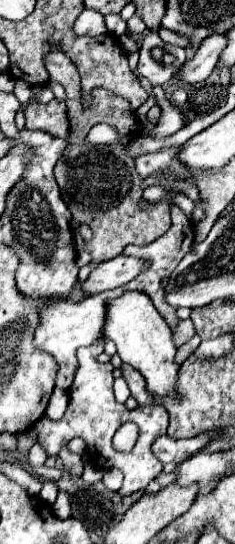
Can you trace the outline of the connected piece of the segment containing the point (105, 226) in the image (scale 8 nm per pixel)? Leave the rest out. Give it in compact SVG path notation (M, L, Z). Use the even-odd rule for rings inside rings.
M53 48L43 62L53 82L59 82L67 92L65 104L69 138L67 148L55 166L55 180L61 188L61 198L73 214L73 220L87 224L93 232L93 238L83 244L83 250L91 254L91 268L95 268L97 264L121 254L129 244L145 246L163 236L171 226L173 202L171 198L163 198L147 206L147 210L141 208L143 190L147 184L145 178L141 178L141 174L135 170L135 158L125 152L125 144L139 138L139 120L131 110L131 104L125 98L115 96L111 90L95 88L91 90L89 106L83 106L81 78L69 56L61 48ZM99 122L117 128L121 140L113 144L89 144L87 134Z

